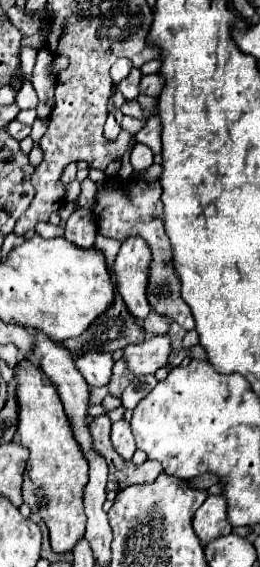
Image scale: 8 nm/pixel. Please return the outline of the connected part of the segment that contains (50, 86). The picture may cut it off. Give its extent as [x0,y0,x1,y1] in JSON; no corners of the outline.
[32,49,56,119]

